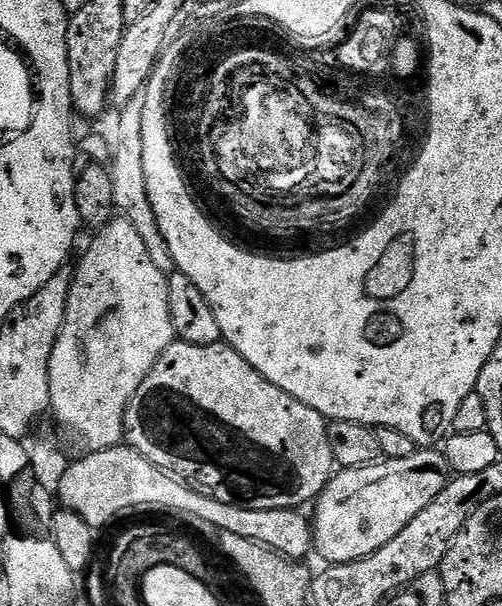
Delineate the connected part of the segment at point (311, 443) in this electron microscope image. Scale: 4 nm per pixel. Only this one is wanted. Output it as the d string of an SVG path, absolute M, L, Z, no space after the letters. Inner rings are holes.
M177 340L167 346L127 406L125 440L128 447L164 472L204 490L219 502L247 510L300 509L300 504L316 501L335 471L325 417L267 382L224 342L195 346Z

